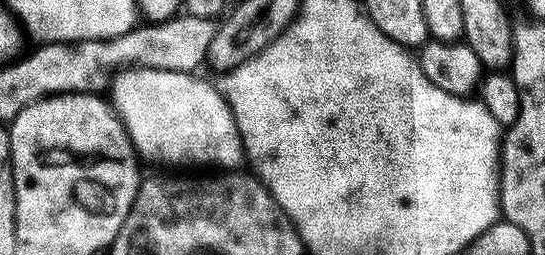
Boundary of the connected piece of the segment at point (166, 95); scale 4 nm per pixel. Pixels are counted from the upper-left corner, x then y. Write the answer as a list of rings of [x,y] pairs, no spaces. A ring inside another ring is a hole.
[[[141,67],[133,68],[122,76],[118,75],[113,78],[112,90],[114,89],[114,97],[112,96],[112,104],[124,123],[128,135],[132,139],[135,150],[143,162],[155,161],[158,165],[204,165],[207,169],[221,169],[224,171],[232,171],[239,168],[244,161],[244,151],[242,140],[239,135],[239,128],[236,127],[235,119],[232,117],[231,109],[228,107],[225,99],[217,89],[213,82],[201,81],[200,78],[194,77],[193,72],[181,73],[180,71],[164,71],[163,69],[143,69]]]

